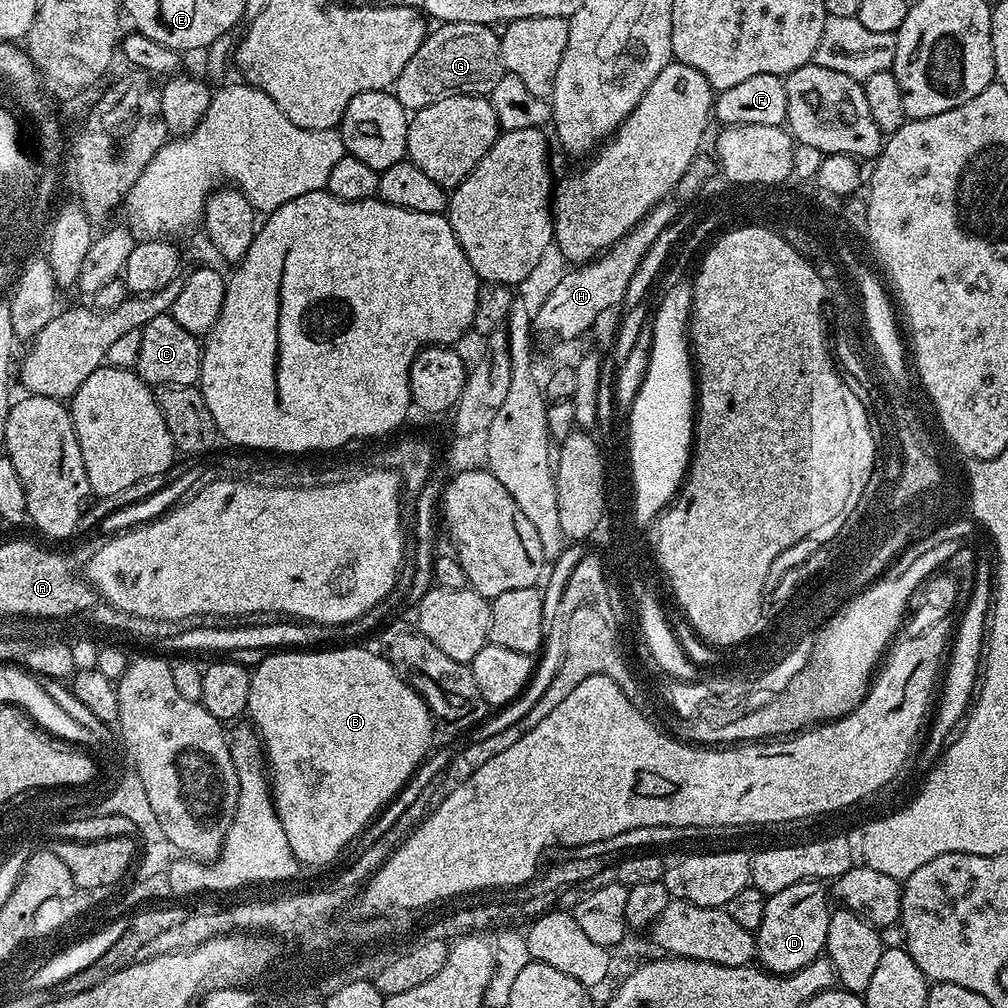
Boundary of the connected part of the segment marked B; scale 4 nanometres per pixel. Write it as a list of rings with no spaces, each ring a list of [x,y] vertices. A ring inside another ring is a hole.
[[[332,646],[328,649],[329,652],[316,652],[320,650],[276,650],[271,654],[265,655],[264,660],[257,664],[255,668],[251,669],[252,681],[250,682],[250,698],[248,699],[248,711],[247,715],[252,716],[251,723],[254,725],[257,732],[260,734],[260,742],[264,746],[264,755],[266,757],[266,771],[270,777],[270,787],[272,789],[272,803],[276,806],[276,813],[278,818],[282,822],[282,830],[286,834],[286,842],[290,842],[290,850],[296,855],[297,860],[301,865],[308,866],[308,864],[328,864],[331,860],[336,860],[340,856],[340,851],[355,838],[359,832],[363,833],[367,829],[368,825],[372,823],[377,812],[396,795],[397,790],[406,783],[412,777],[413,772],[420,767],[420,761],[425,756],[429,755],[430,747],[428,743],[432,740],[432,724],[434,725],[434,717],[429,712],[426,702],[421,696],[415,692],[414,689],[406,681],[404,681],[399,674],[392,668],[392,665],[387,660],[383,660],[380,656],[377,656],[375,651],[369,650],[368,652],[364,648],[338,648],[342,646]]]

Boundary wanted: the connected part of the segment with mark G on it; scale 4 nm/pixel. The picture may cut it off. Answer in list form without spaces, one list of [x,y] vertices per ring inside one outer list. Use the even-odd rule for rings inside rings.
[[[441,23],[424,37],[422,46],[402,66],[394,85],[394,94],[406,110],[425,108],[451,96],[488,96],[505,74],[500,60],[500,36],[486,24]]]

